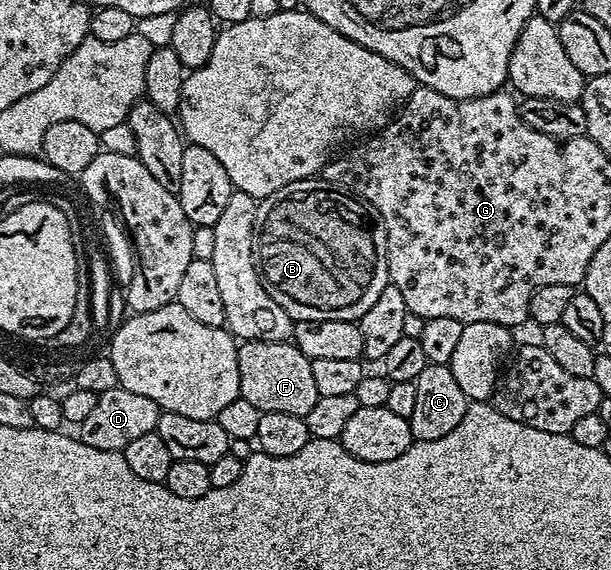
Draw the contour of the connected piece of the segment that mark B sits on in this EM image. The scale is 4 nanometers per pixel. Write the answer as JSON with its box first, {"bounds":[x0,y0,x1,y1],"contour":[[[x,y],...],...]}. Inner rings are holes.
{"bounds":[253,178,387,321],"contour":[[[312,178],[281,186],[277,194],[258,201],[255,210],[253,237],[255,262],[263,289],[297,320],[358,321],[377,302],[387,279],[387,231],[381,214],[367,200],[338,184],[322,178]]]}

